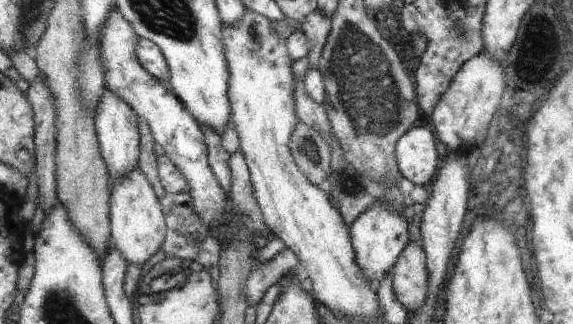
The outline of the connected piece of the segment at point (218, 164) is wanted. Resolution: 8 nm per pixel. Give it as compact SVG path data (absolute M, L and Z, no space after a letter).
M200 123L199 126L203 130L205 136L210 168L216 175L223 190L230 192L232 182L230 178L230 170L228 168L228 158L230 158L230 153L222 148L220 144L220 134L202 123Z

